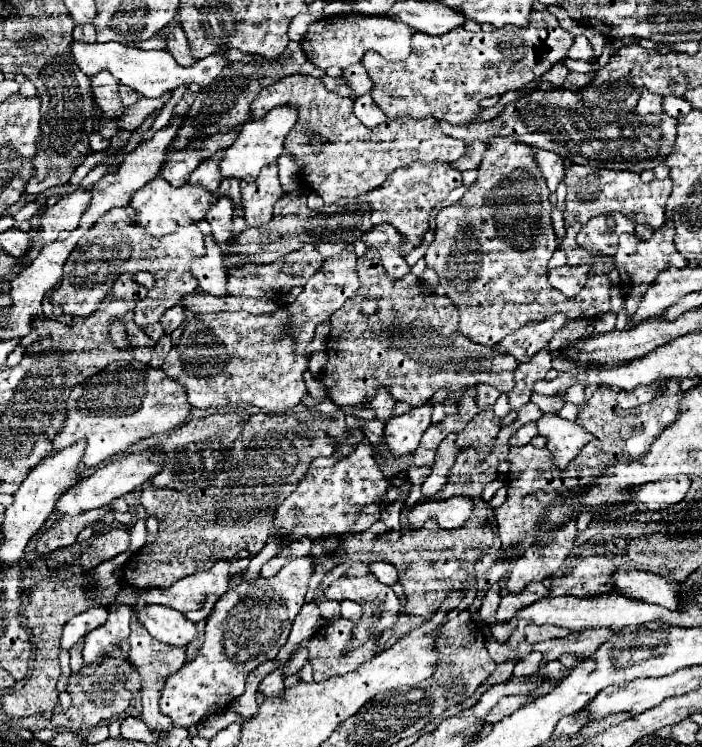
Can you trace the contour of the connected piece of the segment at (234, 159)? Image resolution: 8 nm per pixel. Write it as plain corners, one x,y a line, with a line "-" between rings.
278,105
272,111
268,111
264,117
244,123
238,139
226,149
226,155
220,161
222,175
224,177
246,179
246,181
256,179
264,165
274,163
282,155
284,139
286,139
288,131
294,127
296,121
298,121
298,107
296,105

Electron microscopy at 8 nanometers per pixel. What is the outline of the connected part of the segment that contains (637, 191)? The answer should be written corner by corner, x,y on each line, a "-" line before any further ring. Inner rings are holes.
572,165
568,169
566,175
567,196
564,207
564,222
566,235
562,239
560,248
567,255
568,265
590,265
590,275
598,275
598,273
608,273
612,271
614,259
608,255
602,257
594,257
592,253
588,253
586,249
582,249
580,245
576,245
576,235
581,227
587,221
596,215
620,212
626,217
630,217
634,223
638,225
646,225
646,227
660,227
666,217
664,217
664,205
666,199
672,193
672,181
666,179
652,179
650,183
644,183
640,179
640,174
630,171
616,171
609,169
597,169
588,166
-
584,171
584,173
580,173
-
578,247
578,248
577,248
-
577,248
577,249
576,249

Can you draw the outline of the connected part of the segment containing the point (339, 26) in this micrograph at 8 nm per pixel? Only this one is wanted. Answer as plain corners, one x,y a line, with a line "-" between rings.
362,13
332,15
308,27
308,33
302,39
302,49
306,57
320,69
328,69
332,65
344,69
348,65
358,63
364,51
368,49
380,53
390,63
404,61
410,55
410,37
412,37
410,27
406,27
404,23
396,23
386,15
362,15

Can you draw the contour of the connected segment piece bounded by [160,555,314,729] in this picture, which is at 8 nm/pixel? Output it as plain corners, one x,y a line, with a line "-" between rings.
304,555
304,557
290,557
288,563
270,579
258,577
252,583
242,583
232,591
226,591
214,605
212,613
206,623
206,639
202,647
198,649
198,655
190,661
186,661
180,671
168,675
160,699
160,713
168,715
178,727
188,729
190,725
198,725
200,721
226,711
226,707
244,693
244,683
250,671
254,671
260,663
270,661
278,655
282,645
288,639
290,627
294,617
304,605
304,597
308,591
308,581
314,573
314,557

